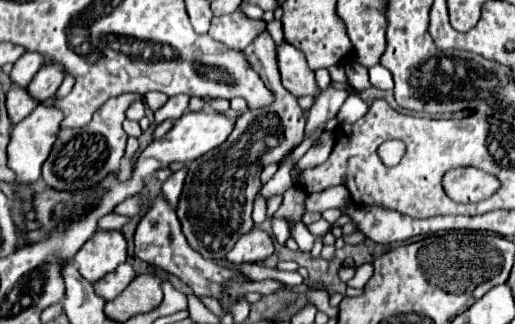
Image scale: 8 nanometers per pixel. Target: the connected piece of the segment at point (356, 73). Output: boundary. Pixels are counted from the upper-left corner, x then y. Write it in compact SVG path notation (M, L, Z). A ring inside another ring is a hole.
M350 61L344 65L346 75L348 75L348 83L356 89L356 91L364 91L370 87L368 81L368 69L364 65L360 65L358 61Z

